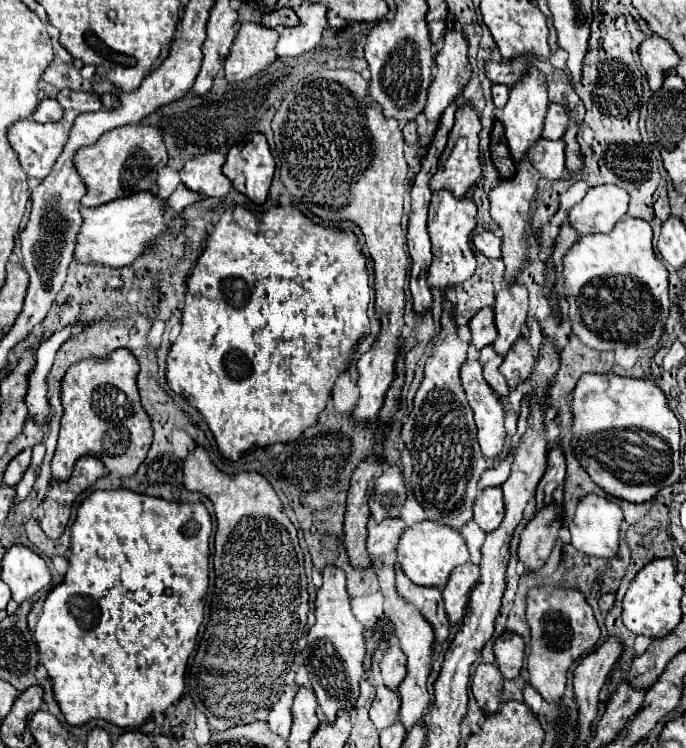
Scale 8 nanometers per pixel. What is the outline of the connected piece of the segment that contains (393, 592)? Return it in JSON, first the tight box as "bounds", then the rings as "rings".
{"bounds":[373,564,435,730],"rings":[[[375,564],[373,566],[381,592],[385,596],[385,616],[389,618],[389,622],[395,628],[395,636],[401,644],[401,650],[407,656],[407,678],[403,680],[403,684],[399,686],[399,694],[401,694],[401,710],[399,710],[399,720],[403,722],[403,726],[409,730],[413,728],[413,724],[423,720],[425,708],[429,706],[429,692],[427,692],[427,678],[431,674],[431,658],[433,658],[433,644],[435,644],[435,632],[431,628],[431,624],[423,618],[423,614],[417,612],[415,606],[411,606],[407,600],[403,600],[395,588],[395,570],[393,566],[387,564]]]}

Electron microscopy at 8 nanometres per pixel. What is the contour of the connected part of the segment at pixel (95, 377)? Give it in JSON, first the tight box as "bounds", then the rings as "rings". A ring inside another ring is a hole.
{"bounds":[51,348,153,480],"rings":[[[119,348],[119,350],[111,352],[107,358],[83,360],[79,364],[73,364],[67,370],[67,374],[61,382],[61,400],[63,400],[65,414],[61,418],[59,444],[57,444],[53,462],[51,462],[53,476],[57,480],[67,480],[71,476],[73,464],[81,456],[101,458],[101,462],[105,464],[105,468],[111,474],[133,476],[137,472],[139,464],[145,460],[145,456],[149,452],[149,442],[153,440],[153,430],[151,430],[151,424],[149,424],[149,416],[141,408],[141,402],[139,402],[139,392],[137,392],[137,384],[135,384],[137,372],[139,372],[139,364],[137,364],[135,356],[131,356],[131,352],[127,352],[125,348]]]}

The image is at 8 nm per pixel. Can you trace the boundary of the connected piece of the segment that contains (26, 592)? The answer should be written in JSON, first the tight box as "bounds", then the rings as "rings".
{"bounds":[1,546,51,602],"rings":[[[11,546],[3,558],[1,578],[11,588],[13,600],[23,602],[51,582],[45,560],[27,546]]]}

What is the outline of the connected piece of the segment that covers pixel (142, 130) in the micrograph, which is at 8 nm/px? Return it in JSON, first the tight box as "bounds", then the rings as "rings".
{"bounds":[75,126,167,206],"rings":[[[121,126],[103,134],[95,144],[85,146],[75,156],[75,166],[87,184],[83,206],[101,206],[115,198],[127,198],[139,190],[149,190],[149,176],[167,164],[167,150],[159,128],[155,126]]]}

